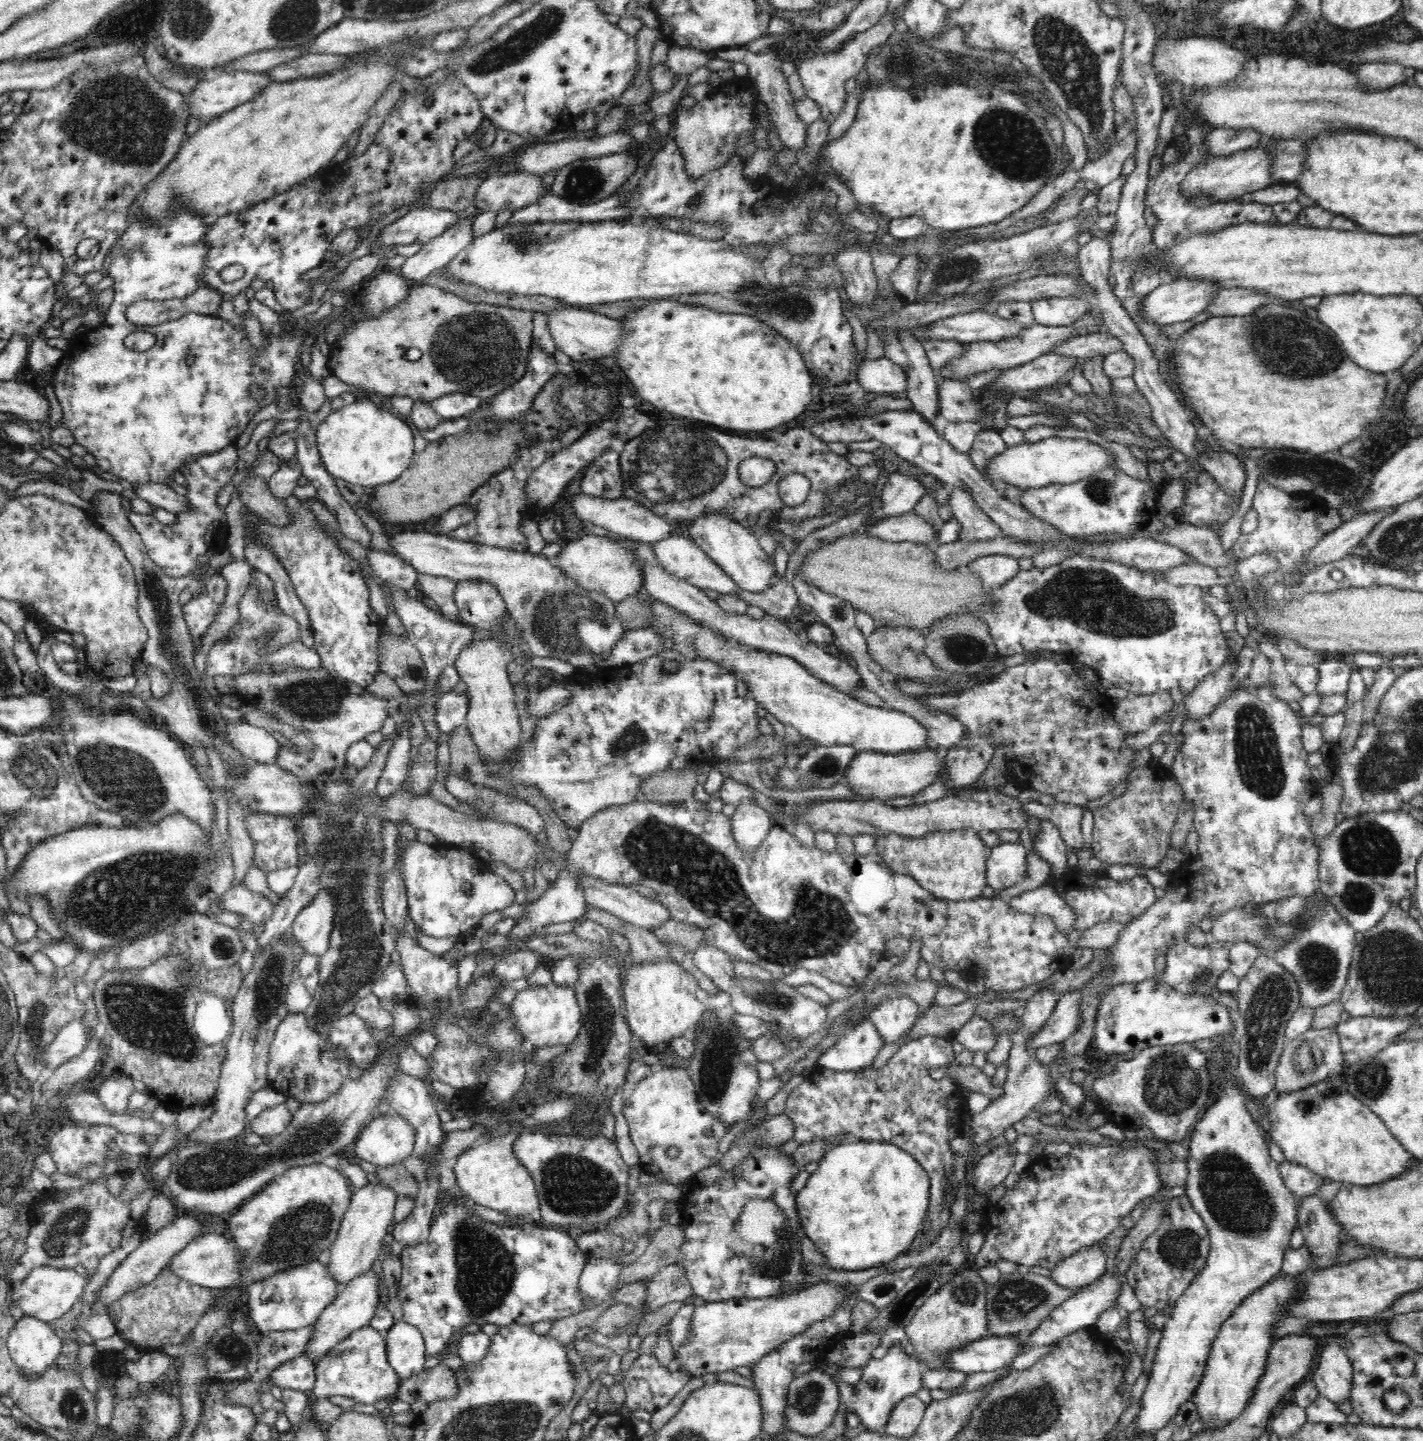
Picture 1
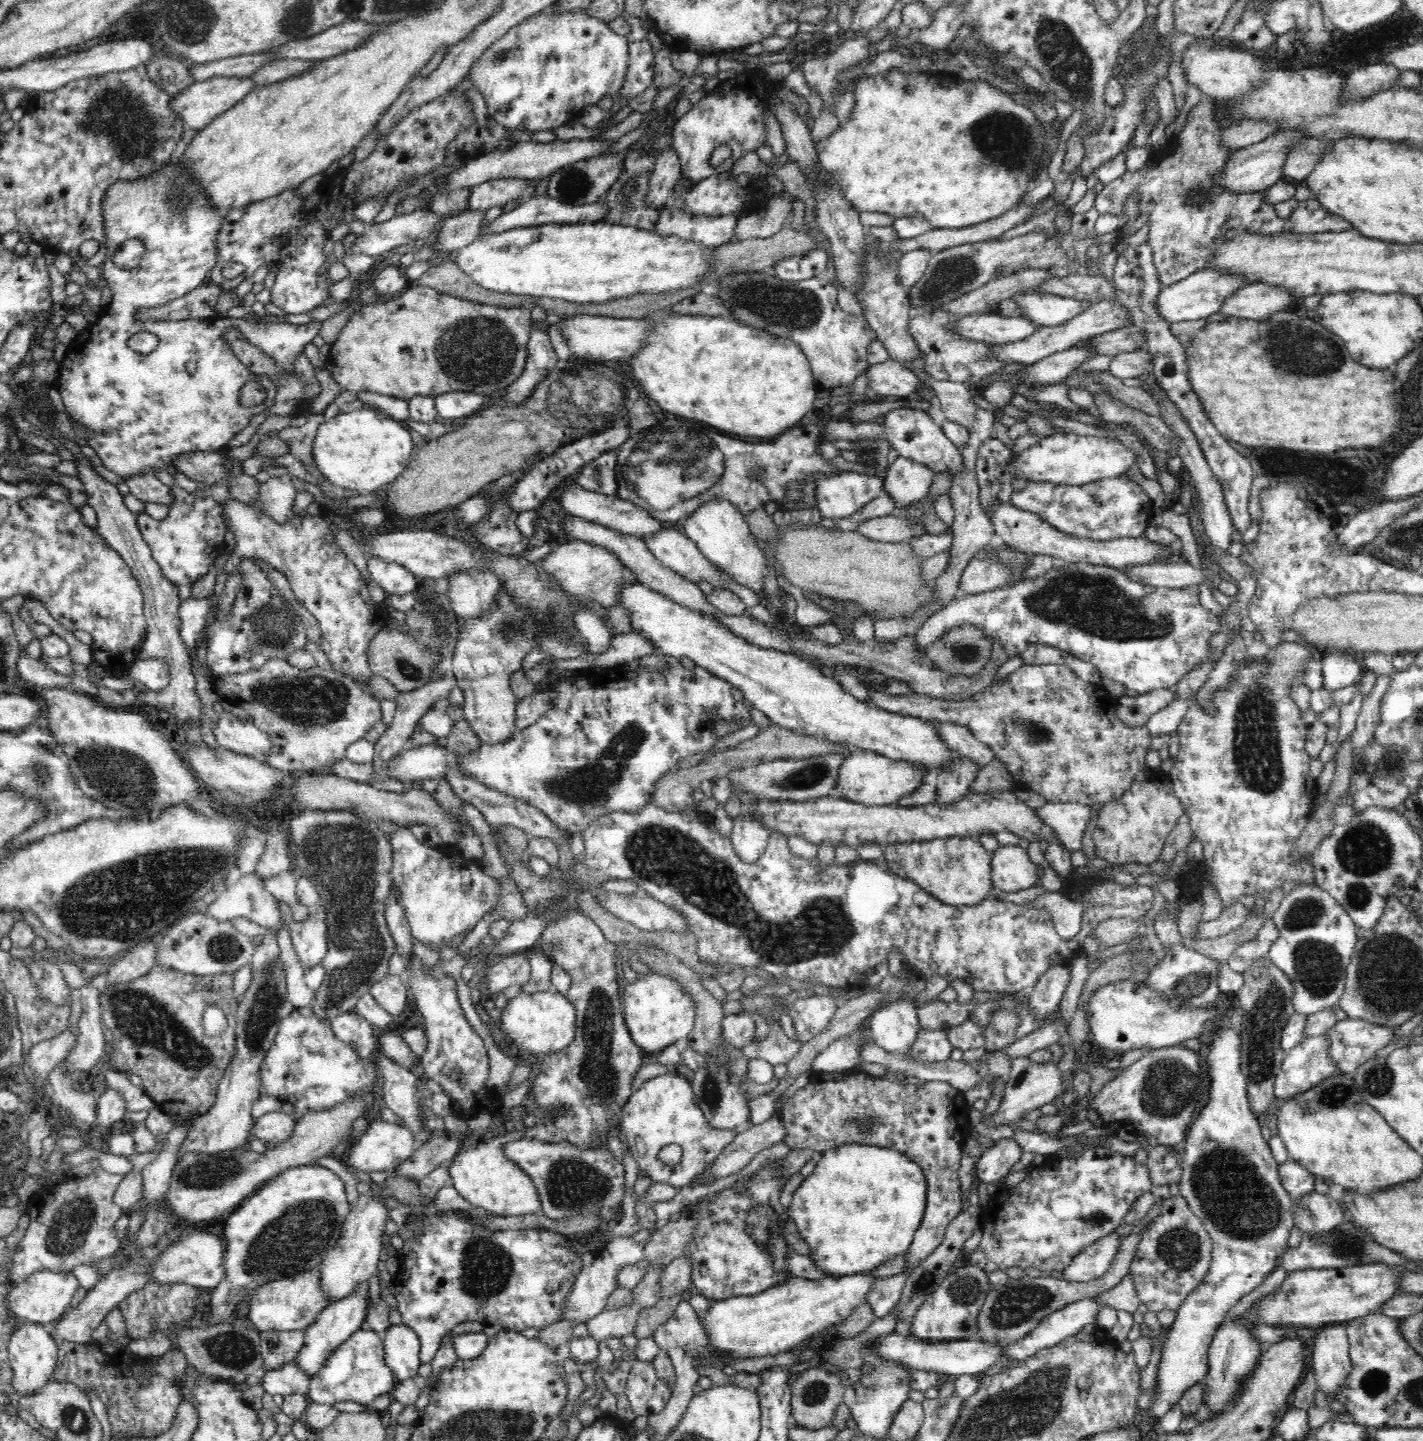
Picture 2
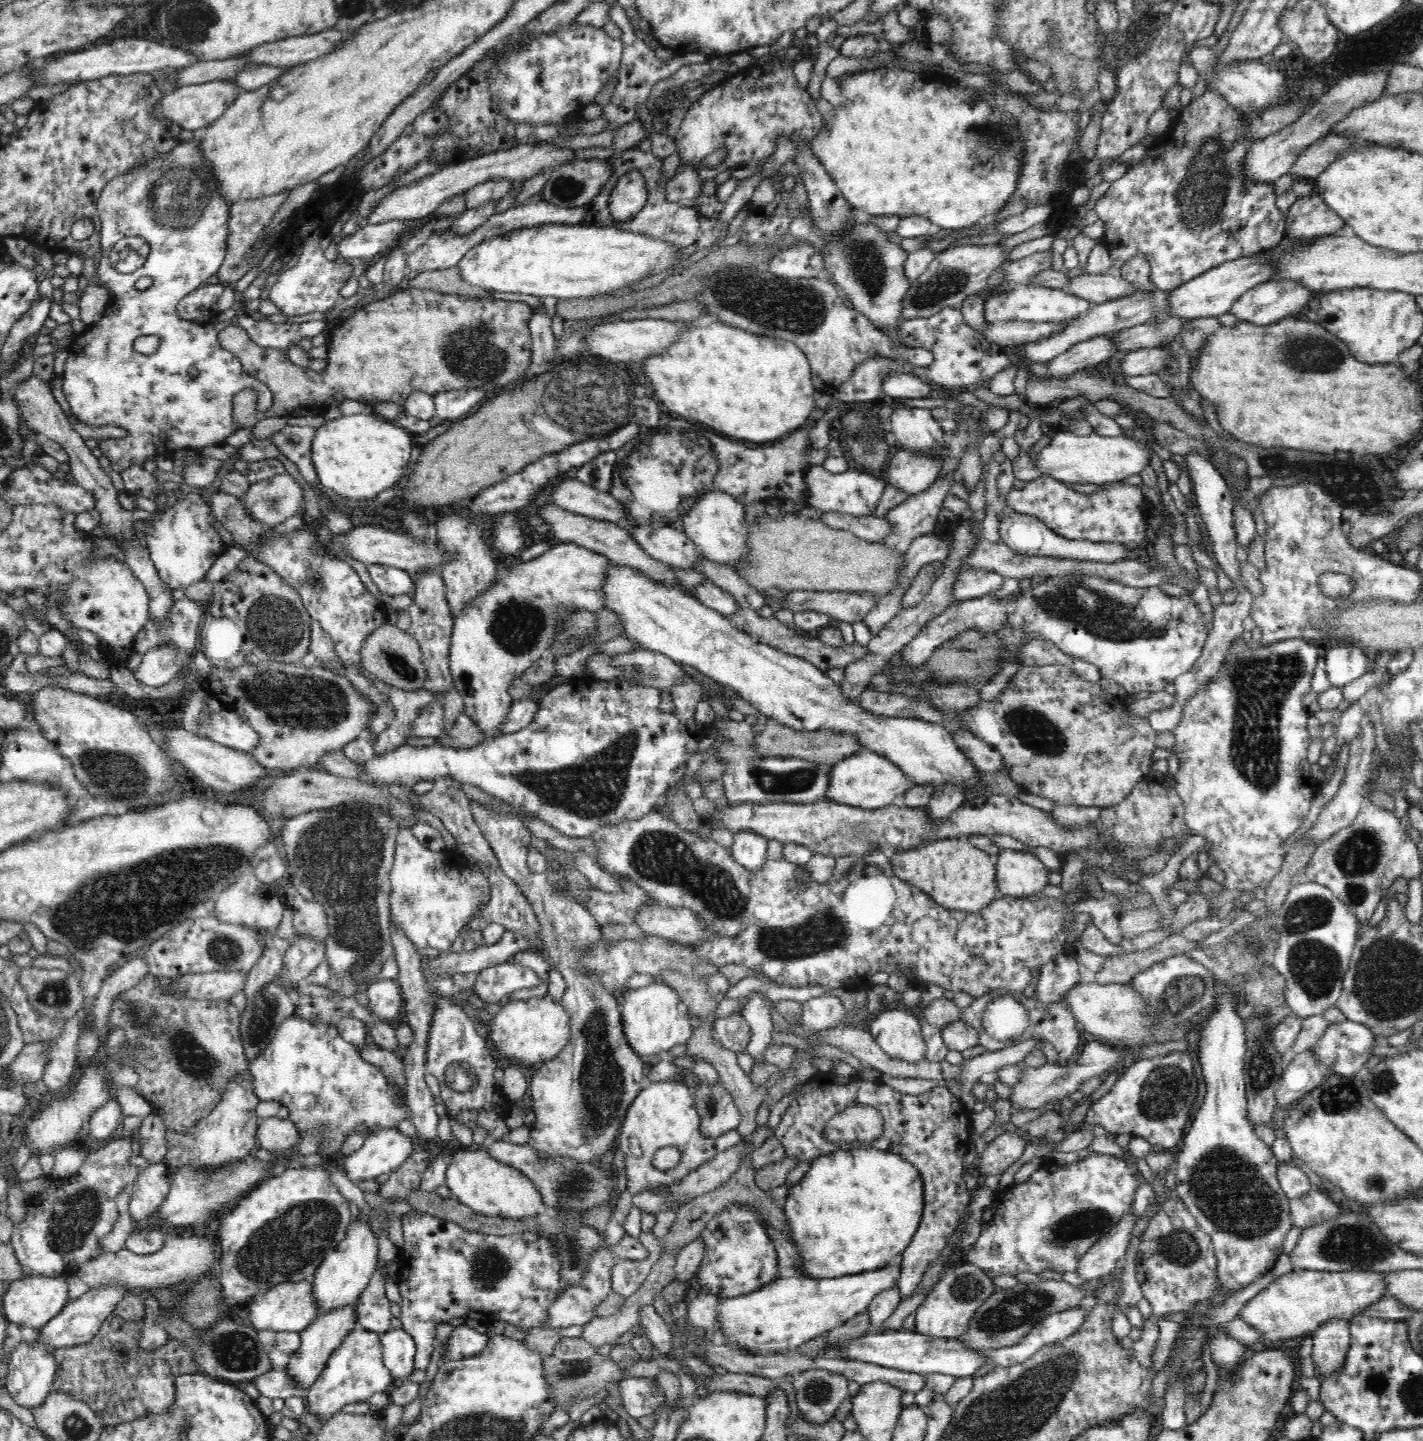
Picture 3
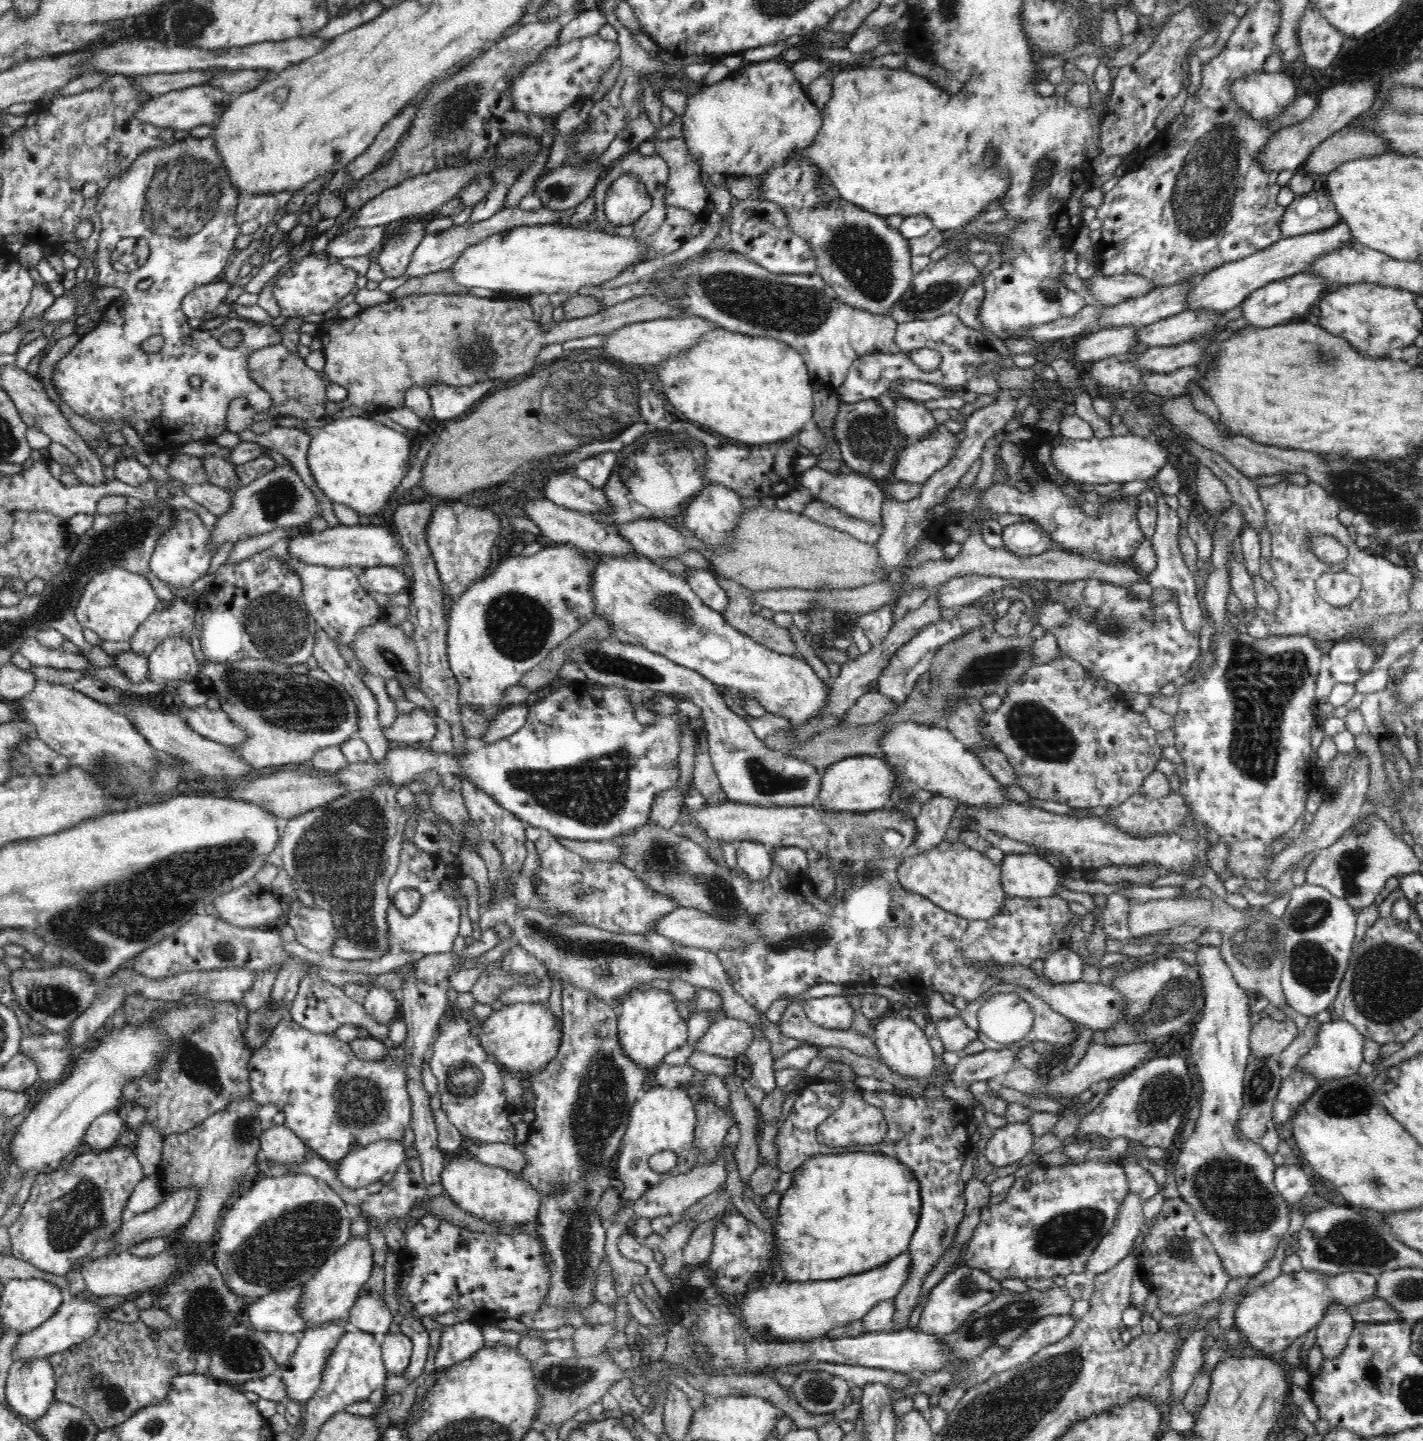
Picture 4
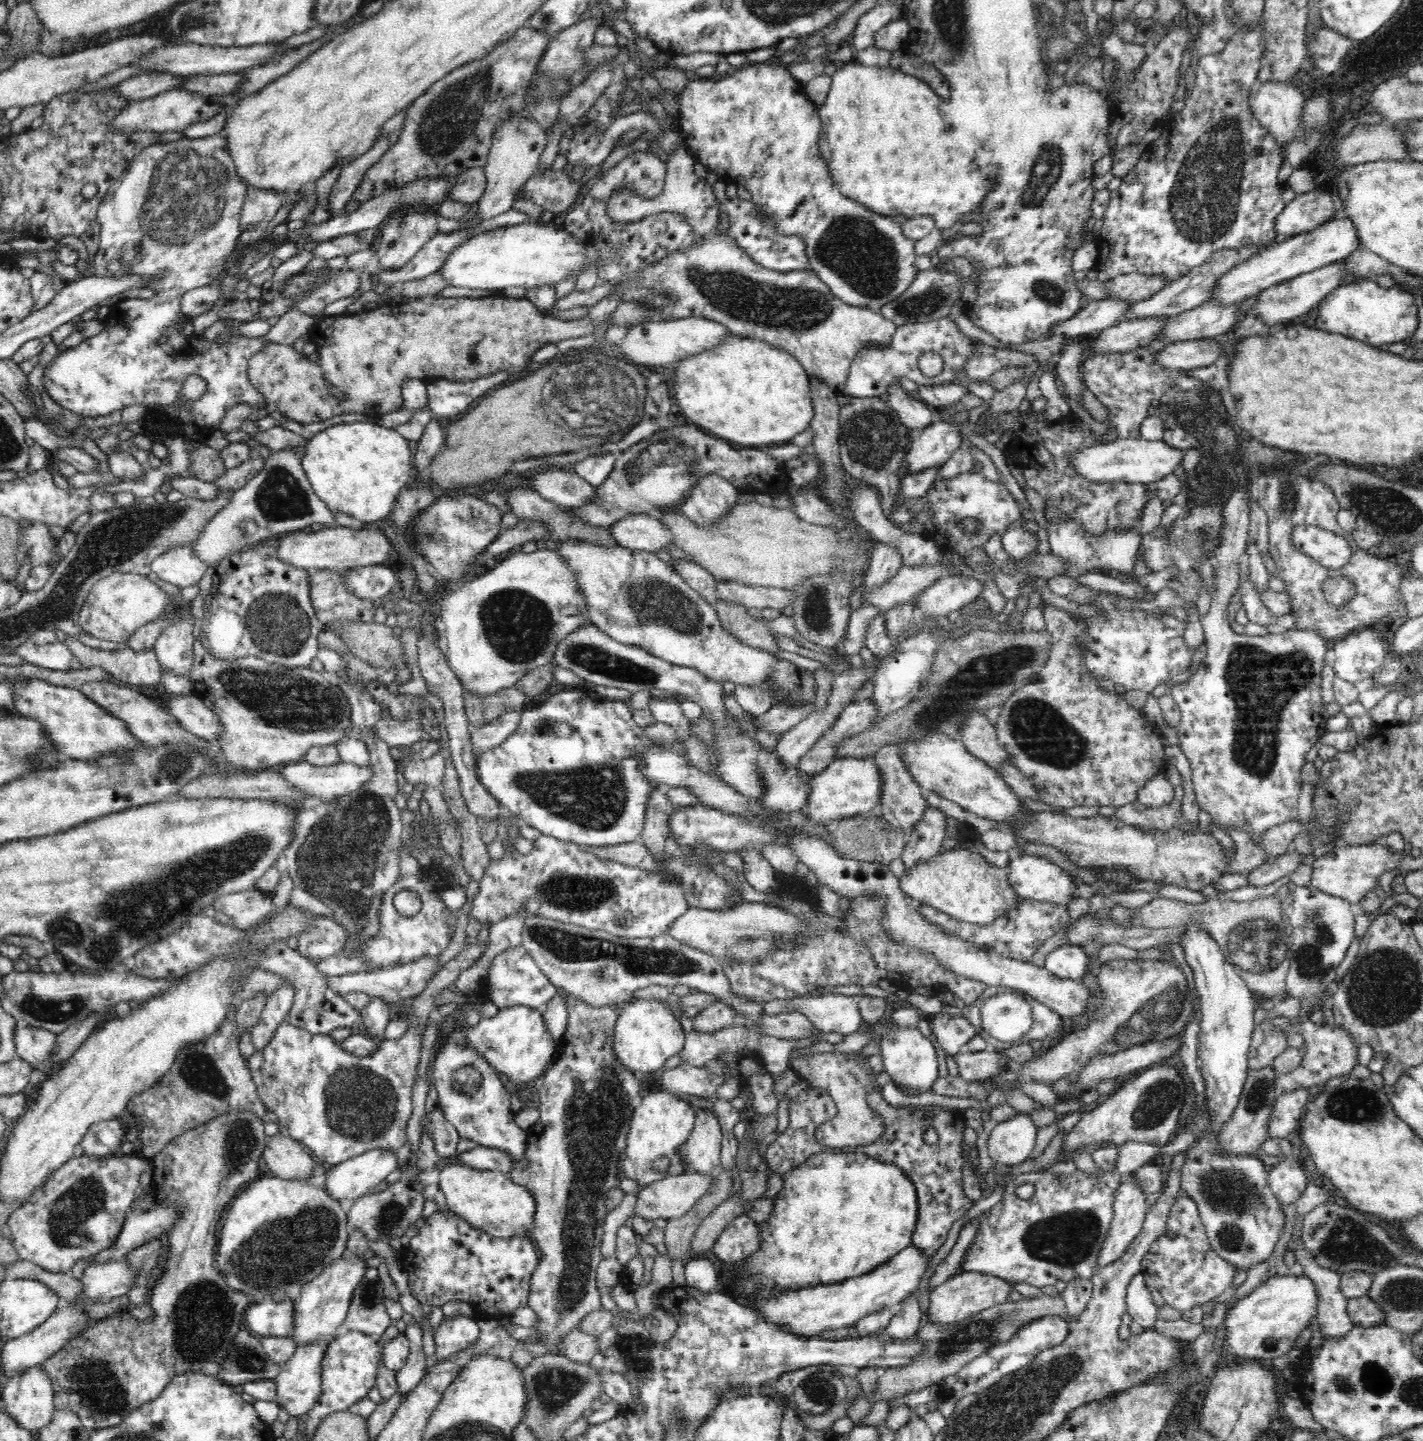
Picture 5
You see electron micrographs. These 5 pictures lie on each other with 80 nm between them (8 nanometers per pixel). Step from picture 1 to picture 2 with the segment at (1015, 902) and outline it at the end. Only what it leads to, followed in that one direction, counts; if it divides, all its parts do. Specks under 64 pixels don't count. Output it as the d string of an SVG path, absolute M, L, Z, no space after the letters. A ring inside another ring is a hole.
M1054 891L1032 901L1031 906L1046 908L1054 918L1058 935L1070 940L1081 930L1081 917L1086 910L1087 900L1072 899L1061 891Z

